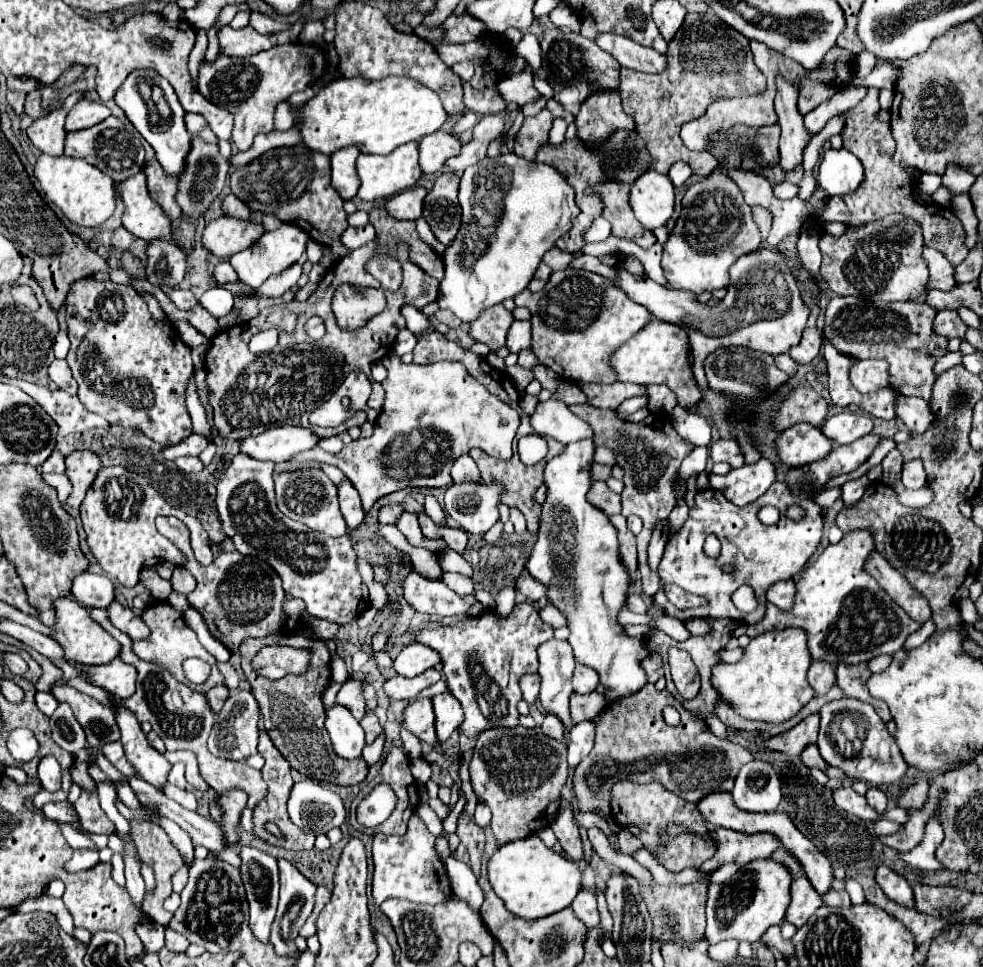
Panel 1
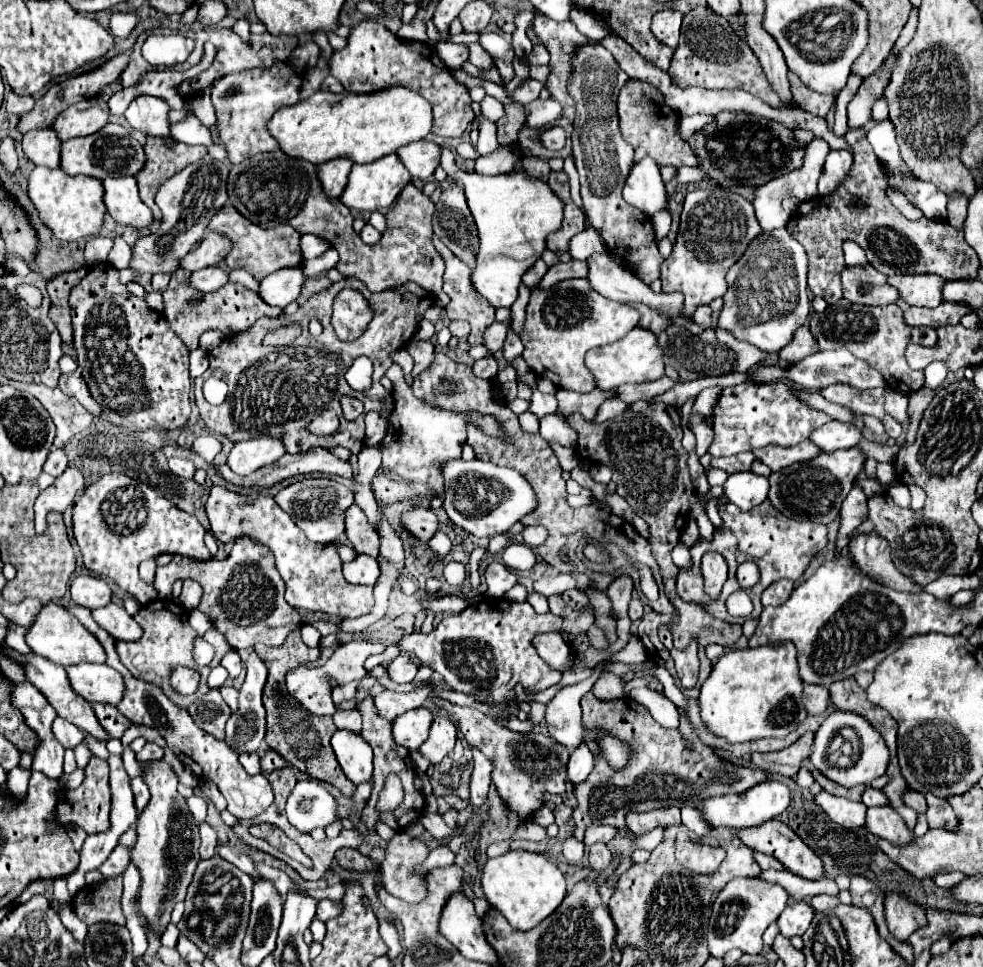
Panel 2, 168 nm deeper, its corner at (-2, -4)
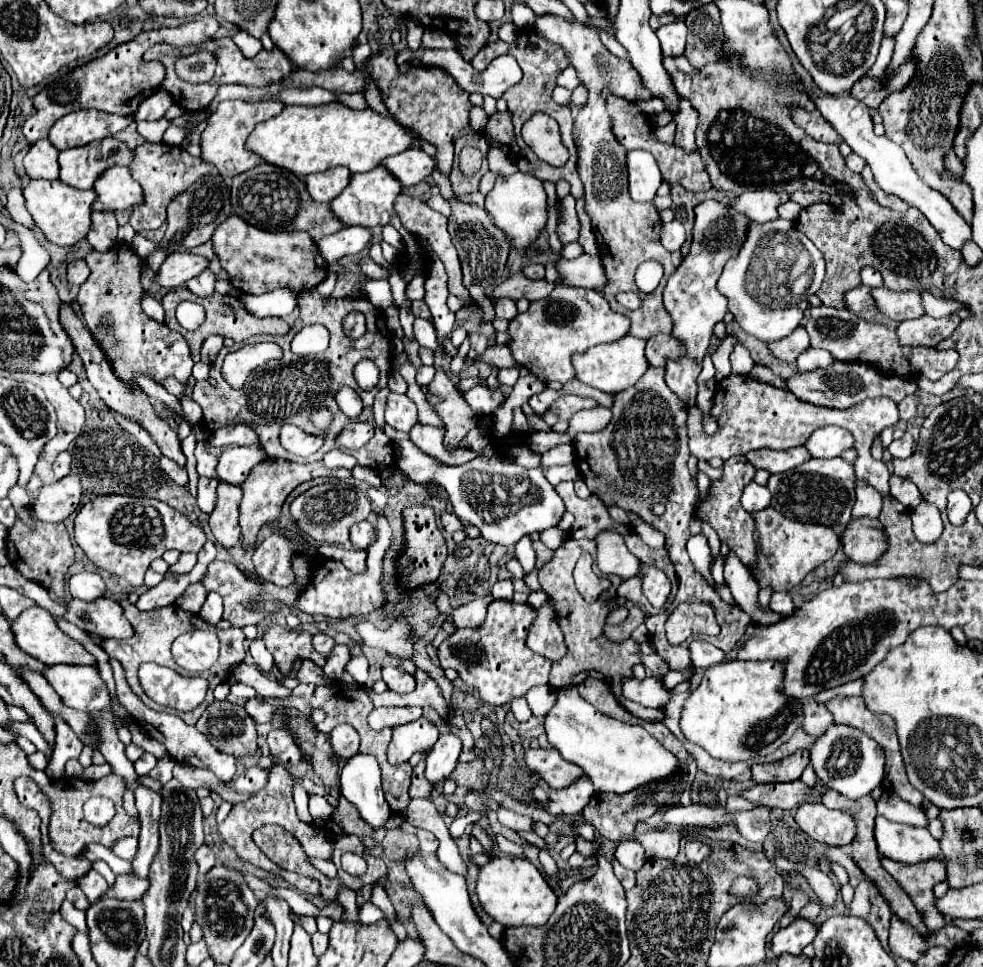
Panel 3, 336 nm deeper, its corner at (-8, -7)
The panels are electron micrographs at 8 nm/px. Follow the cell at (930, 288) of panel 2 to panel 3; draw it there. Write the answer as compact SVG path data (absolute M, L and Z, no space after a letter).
M888 286L874 288L872 290L874 300L880 304L880 312L884 312L892 320L910 320L910 318L920 318L924 316L924 306L922 306L922 292L894 292Z

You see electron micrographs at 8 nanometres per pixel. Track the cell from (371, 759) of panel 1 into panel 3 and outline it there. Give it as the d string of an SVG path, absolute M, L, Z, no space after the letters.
M310 796L310 814L316 820L330 820L338 812L338 806L332 806L324 796Z

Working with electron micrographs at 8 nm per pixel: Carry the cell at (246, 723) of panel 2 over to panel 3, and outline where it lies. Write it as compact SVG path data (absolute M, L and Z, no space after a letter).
M258 638L258 640L254 640L254 642L250 644L250 654L252 654L252 658L254 658L254 664L260 666L262 672L266 672L266 674L272 672L272 668L274 668L274 658L272 658L272 654L266 650L262 638Z

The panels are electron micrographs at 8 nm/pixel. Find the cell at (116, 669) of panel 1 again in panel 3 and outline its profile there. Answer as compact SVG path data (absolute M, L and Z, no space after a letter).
M56 664L48 666L44 676L70 708L82 712L112 708L112 696L96 666Z

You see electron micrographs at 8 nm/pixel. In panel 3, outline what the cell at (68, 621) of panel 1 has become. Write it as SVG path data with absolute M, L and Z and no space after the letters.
M32 606L28 610L24 610L12 624L12 632L16 638L16 644L30 656L34 656L36 660L44 662L44 664L88 664L88 666L98 666L98 660L74 638L70 638L68 634L64 634L54 616L40 608L40 606Z

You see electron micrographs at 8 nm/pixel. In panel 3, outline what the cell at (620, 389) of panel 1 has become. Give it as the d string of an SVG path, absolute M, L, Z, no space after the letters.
M562 396L560 400L556 400L544 414L544 422L548 426L554 426L560 420L570 420L576 412L580 410L590 410L590 408L598 408L598 402L592 398L582 398L582 396Z

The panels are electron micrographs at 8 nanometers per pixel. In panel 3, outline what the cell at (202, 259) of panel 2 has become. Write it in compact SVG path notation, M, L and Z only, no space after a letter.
M174 252L168 254L160 272L156 274L156 282L164 288L178 288L188 282L192 276L198 276L208 268L208 258L196 256L192 252Z

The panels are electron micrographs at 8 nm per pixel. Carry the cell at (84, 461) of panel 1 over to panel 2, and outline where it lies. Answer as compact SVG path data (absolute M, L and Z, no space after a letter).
M68 467L48 489L40 491L34 513L36 513L36 527L46 527L48 511L64 513L68 507L74 505L78 491L84 487L84 477L76 467Z

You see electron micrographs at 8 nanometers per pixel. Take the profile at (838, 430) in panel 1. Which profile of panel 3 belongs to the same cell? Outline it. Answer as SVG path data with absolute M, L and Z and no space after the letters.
M840 426L818 428L804 444L814 458L836 458L854 446L854 436Z

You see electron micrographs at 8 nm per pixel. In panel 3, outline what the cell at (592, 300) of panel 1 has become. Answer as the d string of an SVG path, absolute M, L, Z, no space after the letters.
M558 284L552 294L544 300L530 302L530 308L516 316L508 332L512 336L510 350L518 364L528 368L542 382L558 380L562 384L576 378L576 370L572 364L574 354L582 354L592 346L620 340L630 330L630 318L618 312L612 312L604 296L596 290L572 288Z

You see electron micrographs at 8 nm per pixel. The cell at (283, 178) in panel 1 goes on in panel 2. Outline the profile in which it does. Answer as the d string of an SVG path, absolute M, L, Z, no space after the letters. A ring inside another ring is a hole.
M282 151L260 153L240 165L230 167L228 199L248 221L262 229L288 223L300 233L312 233L328 239L340 253L336 269L344 277L360 279L372 293L382 293L408 281L418 283L432 295L442 291L444 261L432 245L434 203L412 181L398 195L396 205L386 213L387 228L376 247L366 245L356 235L356 231L352 229L354 217L350 209L344 207L338 199L330 199L324 195L316 177L316 167L308 161L290 159ZM286 165L294 165L294 177L290 177Z

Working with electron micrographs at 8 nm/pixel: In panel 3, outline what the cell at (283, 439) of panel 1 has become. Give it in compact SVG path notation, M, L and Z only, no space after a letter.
M258 444L226 448L218 458L216 470L218 470L218 476L222 478L222 482L242 484L248 478L248 474L252 472L252 468L266 458L268 458L266 450L260 448Z

